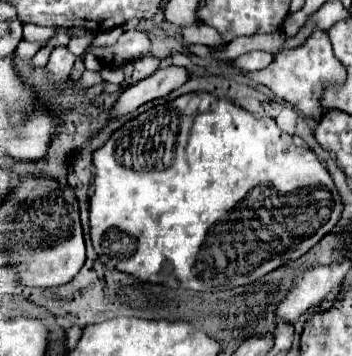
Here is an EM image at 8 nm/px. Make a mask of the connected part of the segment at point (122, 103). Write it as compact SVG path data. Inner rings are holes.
M160 66L152 76L126 86L126 90L120 94L120 98L114 104L112 116L124 116L132 110L136 110L138 106L142 106L148 100L154 98L162 98L168 92L180 88L182 84L186 84L190 78L186 68L180 66Z

